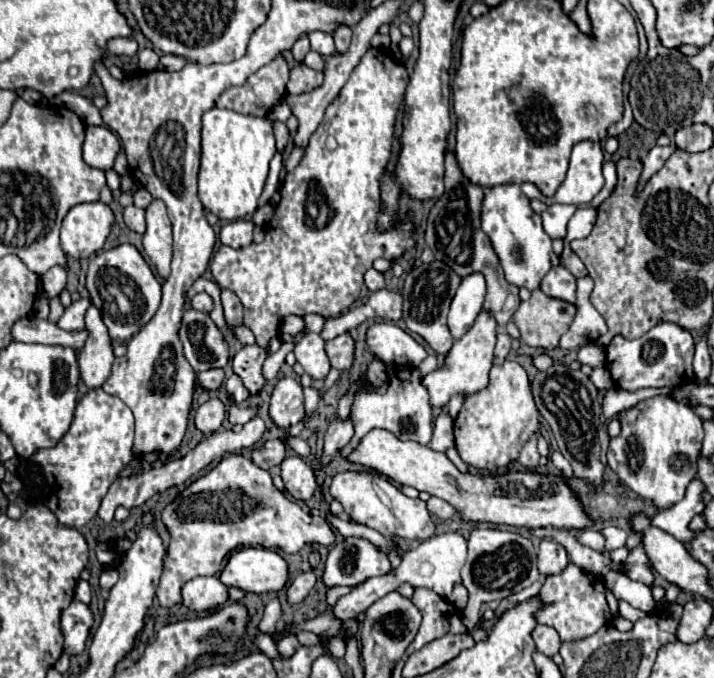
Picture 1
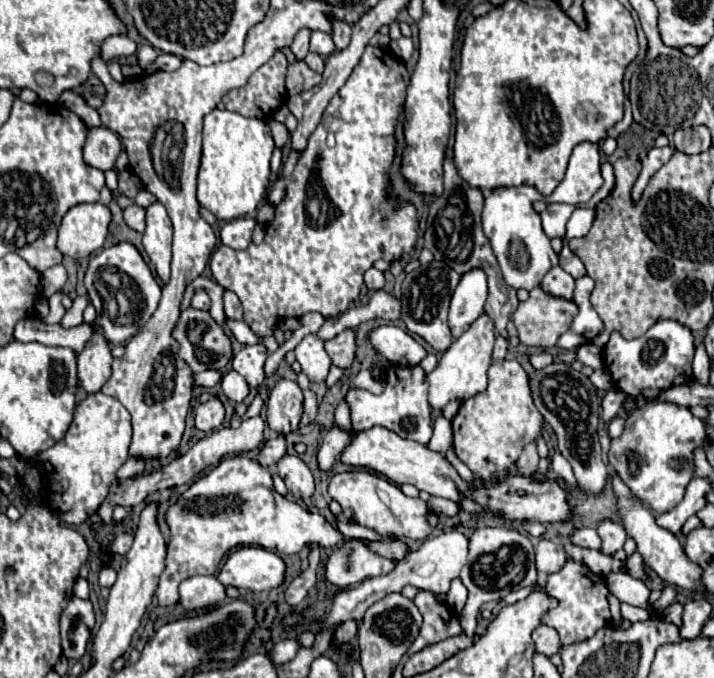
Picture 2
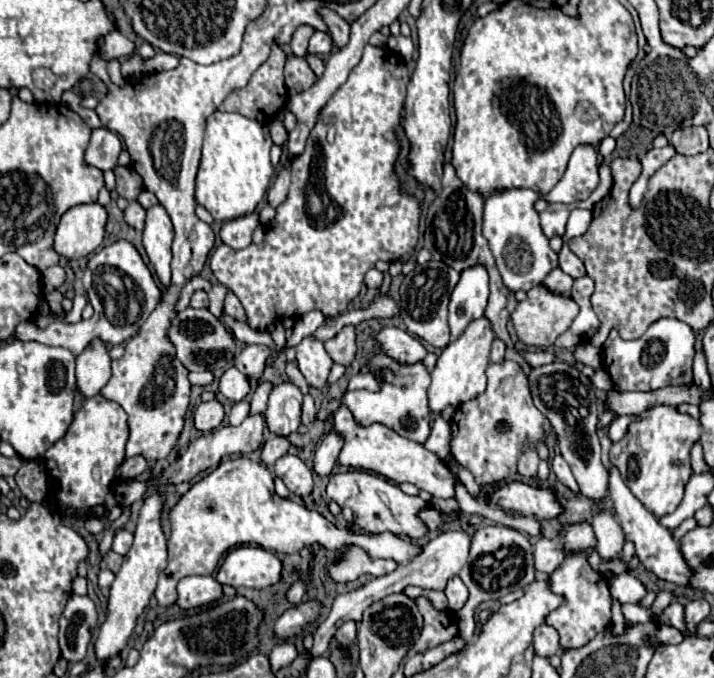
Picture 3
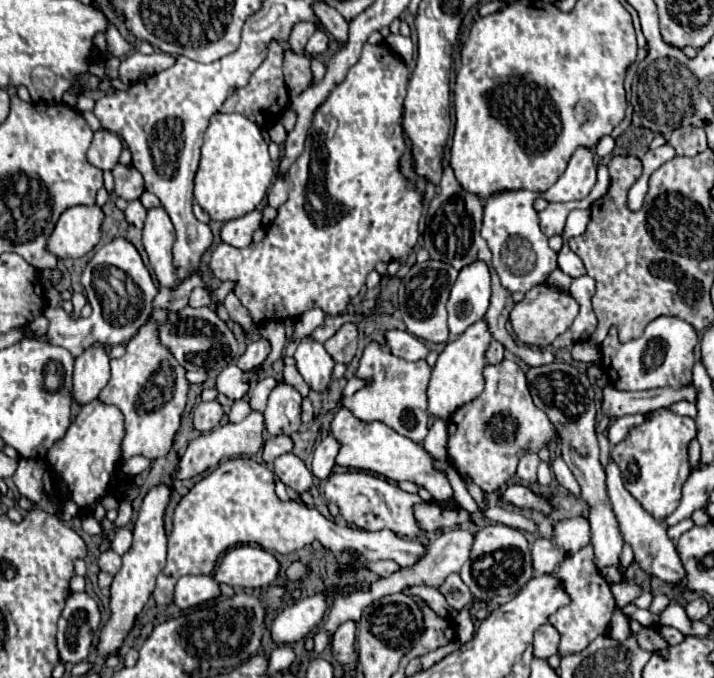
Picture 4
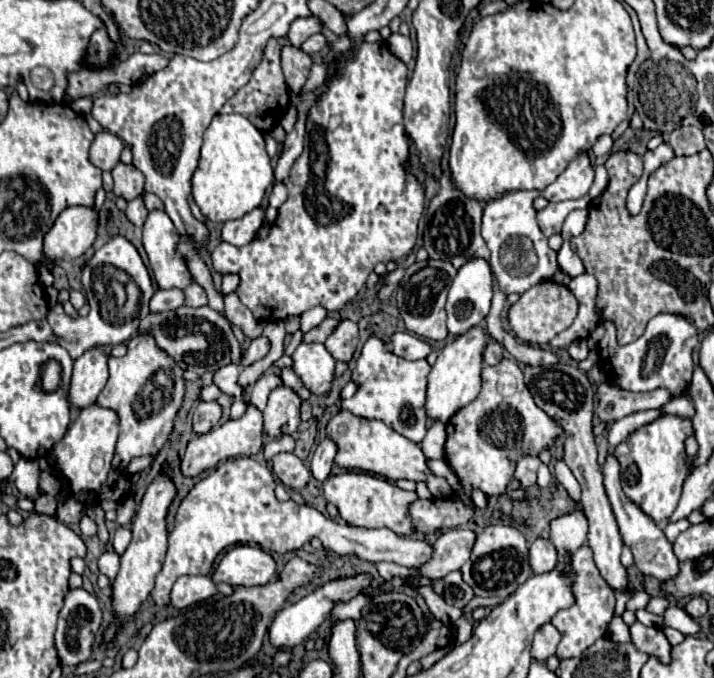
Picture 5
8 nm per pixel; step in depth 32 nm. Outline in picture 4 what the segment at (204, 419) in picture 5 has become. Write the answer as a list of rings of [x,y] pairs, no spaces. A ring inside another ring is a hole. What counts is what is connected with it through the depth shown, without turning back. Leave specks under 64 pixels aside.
[[[216,400],[214,402],[200,402],[194,408],[194,428],[200,432],[208,432],[220,424],[222,416],[224,416],[224,410]]]

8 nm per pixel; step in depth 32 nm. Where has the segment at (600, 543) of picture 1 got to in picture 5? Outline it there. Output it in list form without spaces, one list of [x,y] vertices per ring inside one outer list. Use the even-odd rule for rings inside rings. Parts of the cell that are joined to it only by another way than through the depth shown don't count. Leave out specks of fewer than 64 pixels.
[[[574,512],[570,516],[552,520],[550,540],[558,548],[558,554],[562,556],[570,556],[580,546],[584,546],[588,542],[588,522],[584,512]]]

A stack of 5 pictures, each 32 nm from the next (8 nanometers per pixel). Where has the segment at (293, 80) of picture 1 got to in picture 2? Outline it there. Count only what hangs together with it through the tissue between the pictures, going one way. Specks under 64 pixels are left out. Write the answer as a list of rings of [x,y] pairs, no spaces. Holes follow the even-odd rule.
[[[294,62],[288,66],[288,76],[286,76],[286,90],[288,94],[300,94],[306,92],[322,82],[322,74],[310,70],[306,62]]]

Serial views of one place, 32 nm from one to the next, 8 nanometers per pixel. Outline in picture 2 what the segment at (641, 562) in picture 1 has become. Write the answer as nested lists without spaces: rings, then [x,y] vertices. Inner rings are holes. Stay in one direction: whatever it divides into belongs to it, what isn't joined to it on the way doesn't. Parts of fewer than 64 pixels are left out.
[[[638,550],[632,556],[628,556],[628,560],[626,560],[626,572],[632,578],[638,578],[642,582],[648,580],[648,572],[646,572],[646,566],[644,566],[644,558],[642,558],[642,554]]]

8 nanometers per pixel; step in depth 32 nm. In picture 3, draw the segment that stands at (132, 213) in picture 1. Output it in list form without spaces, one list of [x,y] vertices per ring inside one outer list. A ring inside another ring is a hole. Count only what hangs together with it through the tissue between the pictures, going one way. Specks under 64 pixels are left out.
[[[130,202],[130,206],[124,210],[126,224],[140,230],[140,232],[144,230],[144,218],[146,218],[146,210],[138,202]]]

